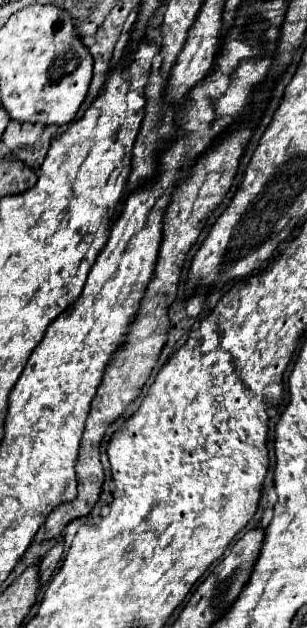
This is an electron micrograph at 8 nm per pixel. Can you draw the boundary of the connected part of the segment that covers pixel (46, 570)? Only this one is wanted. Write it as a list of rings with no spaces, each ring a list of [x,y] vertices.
[[[58,538],[54,548],[42,558],[42,562],[40,562],[40,582],[42,584],[46,584],[52,578],[52,574],[54,574],[54,570],[58,566],[58,560],[62,558],[62,550],[64,550],[64,540]]]

